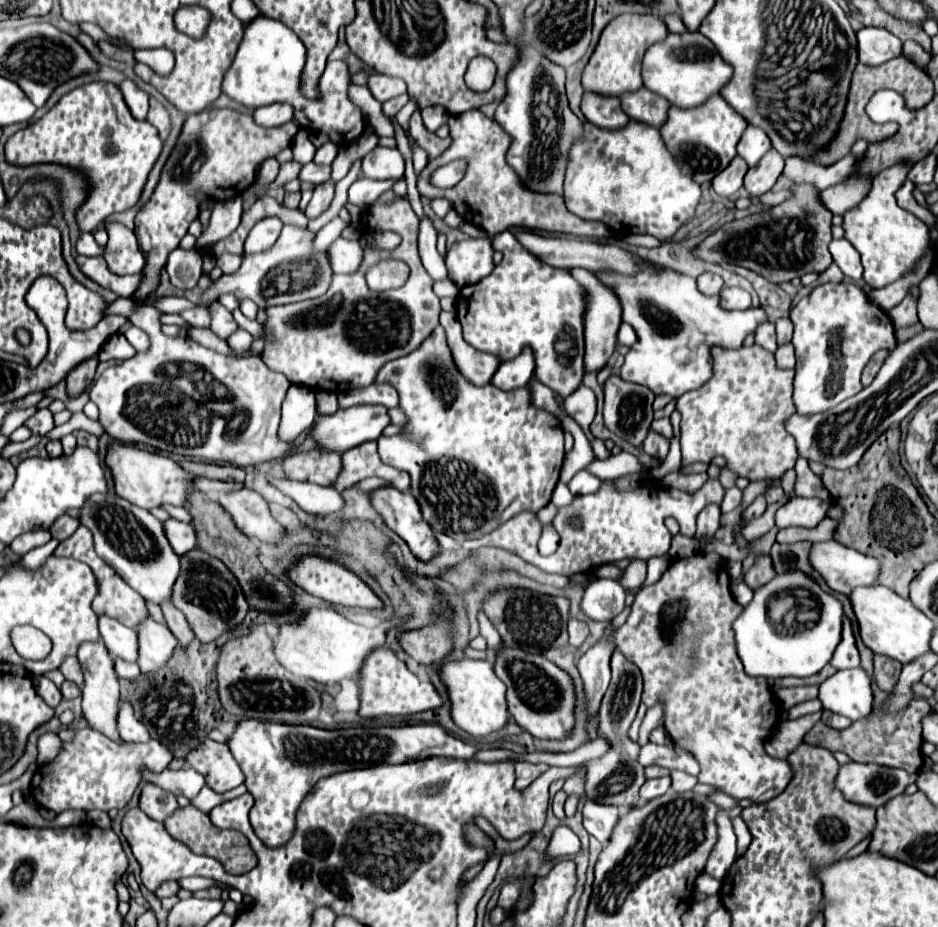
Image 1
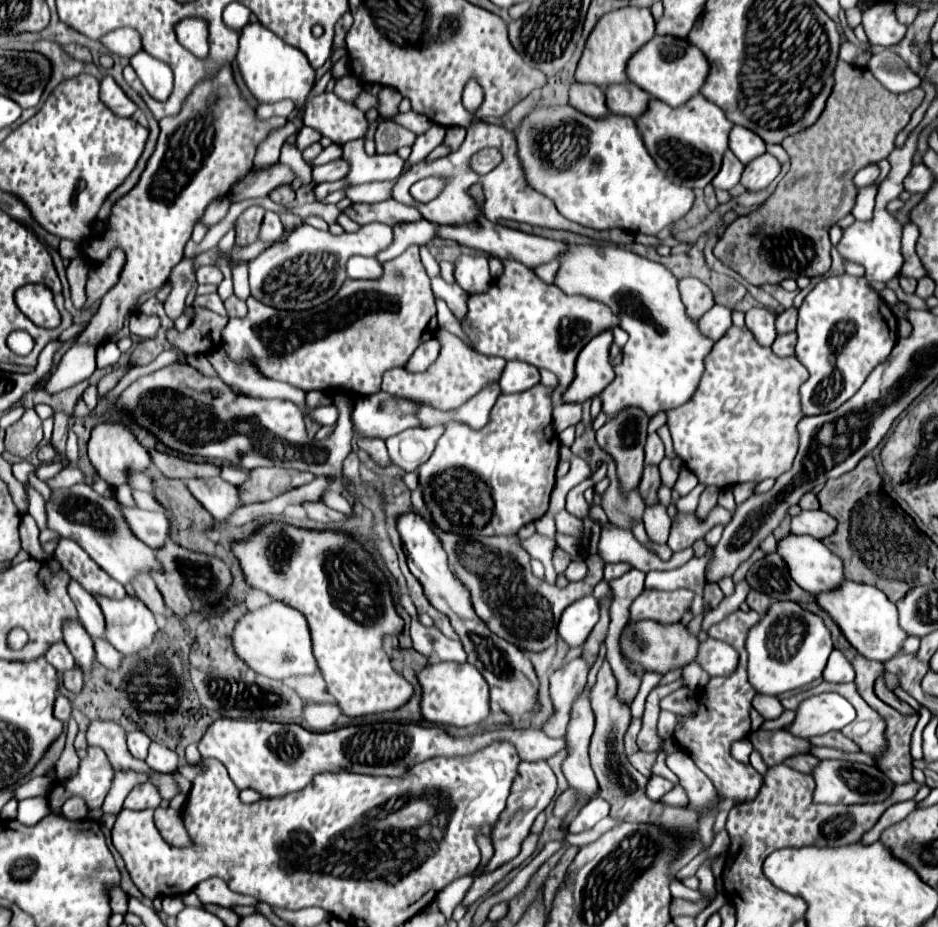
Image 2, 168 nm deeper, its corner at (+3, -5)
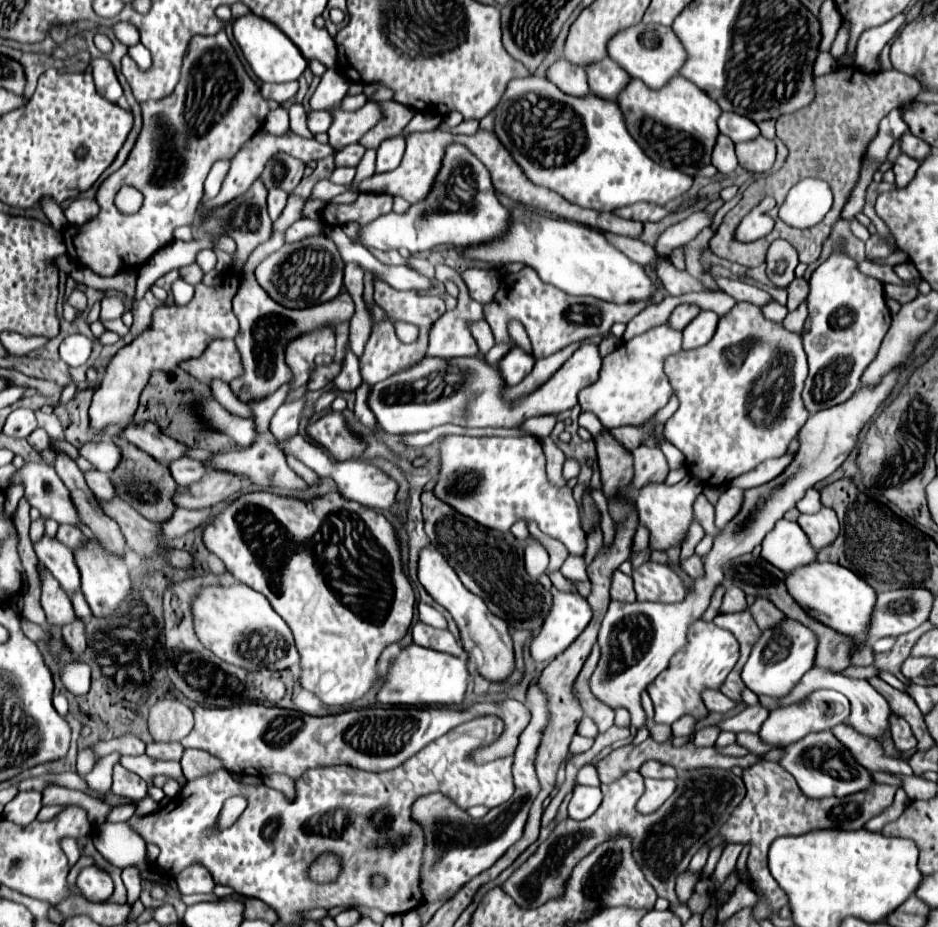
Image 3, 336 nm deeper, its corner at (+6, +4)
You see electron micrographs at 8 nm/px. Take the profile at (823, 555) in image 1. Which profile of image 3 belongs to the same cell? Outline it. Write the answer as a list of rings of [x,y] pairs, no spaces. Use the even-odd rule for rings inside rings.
[[[787,519],[777,521],[773,531],[763,539],[761,557],[773,563],[777,569],[789,573],[799,565],[807,565],[815,561],[815,549],[809,543],[809,537],[801,531],[797,523]]]

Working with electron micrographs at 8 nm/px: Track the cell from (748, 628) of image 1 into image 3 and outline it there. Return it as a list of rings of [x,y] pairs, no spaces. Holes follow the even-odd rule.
[[[787,619],[781,627],[781,637],[789,641],[789,647],[785,649],[787,653],[777,651],[773,657],[767,657],[765,651],[769,649],[771,641],[773,641],[773,633],[771,631],[763,631],[761,639],[755,643],[749,661],[743,667],[743,683],[747,689],[751,689],[755,695],[769,695],[769,697],[785,697],[789,695],[789,691],[801,681],[801,677],[813,667],[815,661],[815,647],[817,647],[817,637],[813,635],[813,631],[809,631],[807,627],[803,627],[801,623],[795,623],[793,619]]]

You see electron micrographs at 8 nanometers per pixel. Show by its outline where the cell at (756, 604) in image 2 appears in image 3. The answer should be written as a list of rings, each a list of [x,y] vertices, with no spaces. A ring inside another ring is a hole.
[[[757,599],[751,607],[749,607],[749,613],[753,615],[755,623],[759,625],[761,631],[765,629],[771,629],[775,625],[779,625],[781,621],[785,621],[787,617],[777,609],[773,607],[773,603],[769,603],[767,599]]]

